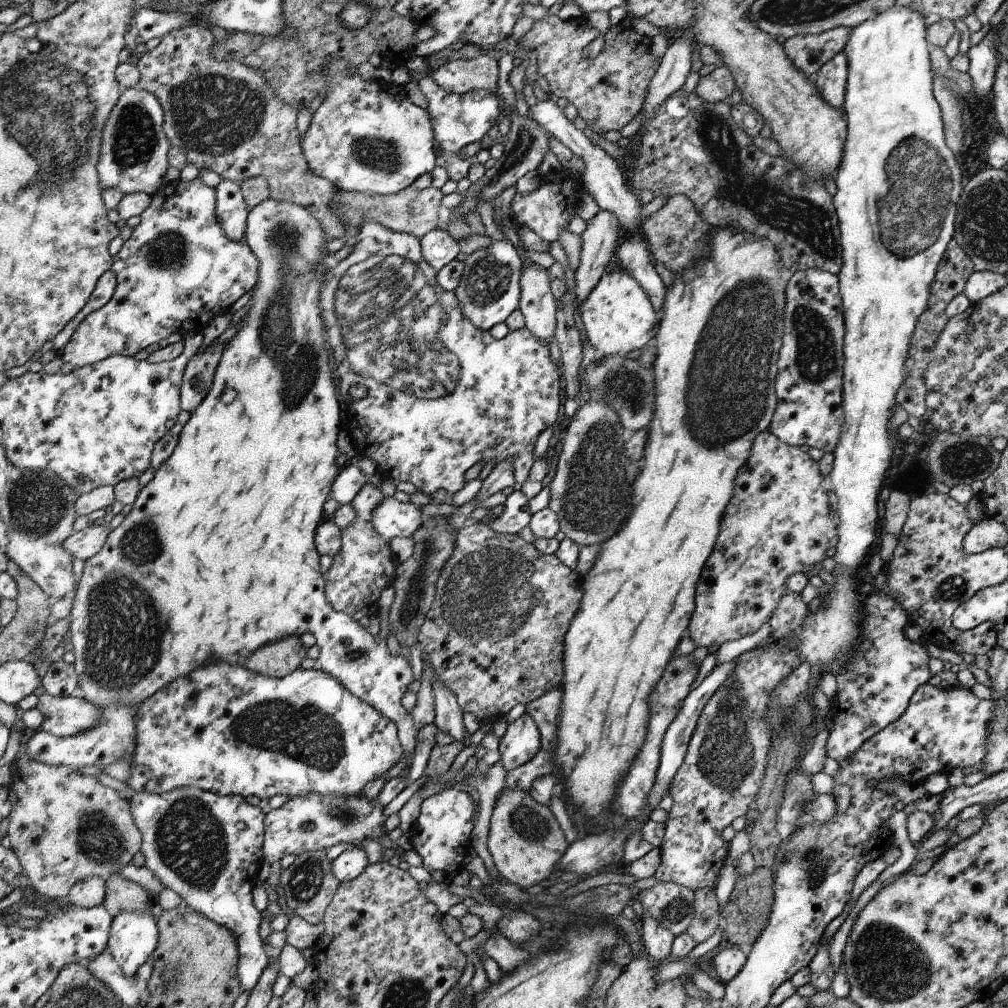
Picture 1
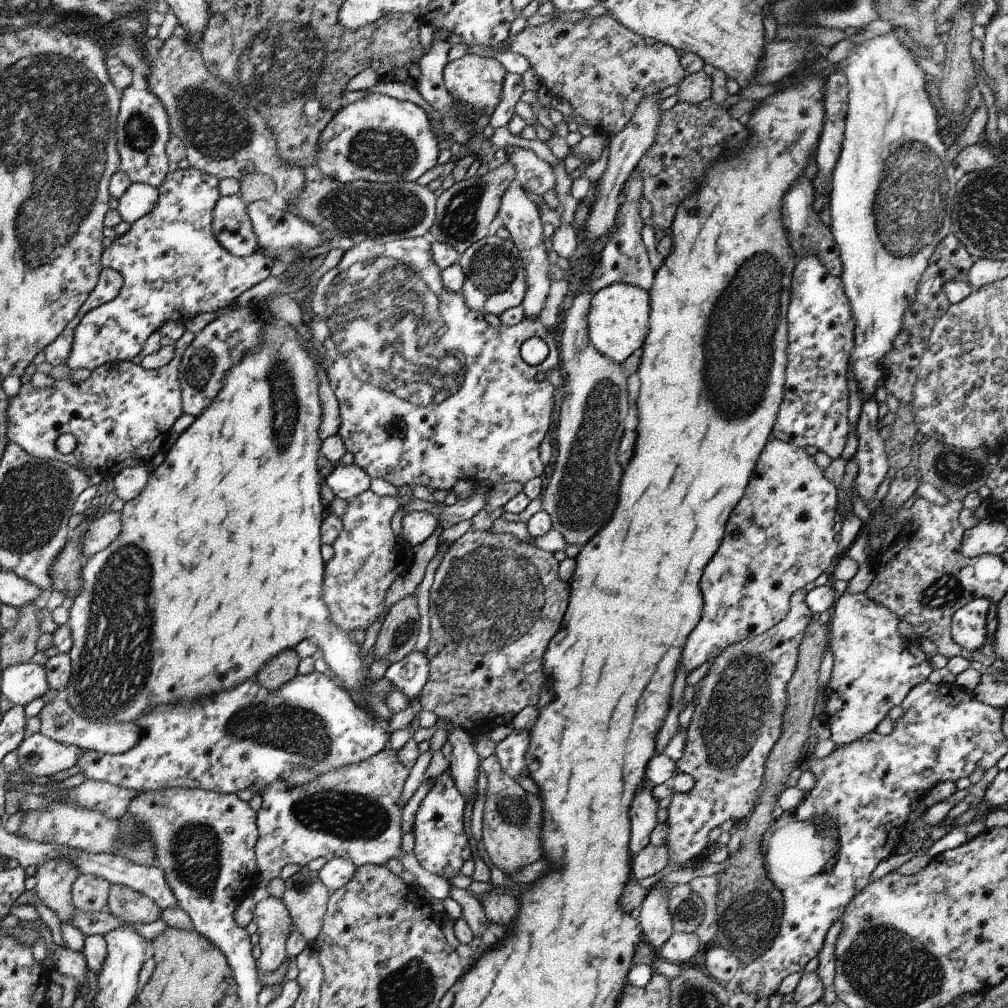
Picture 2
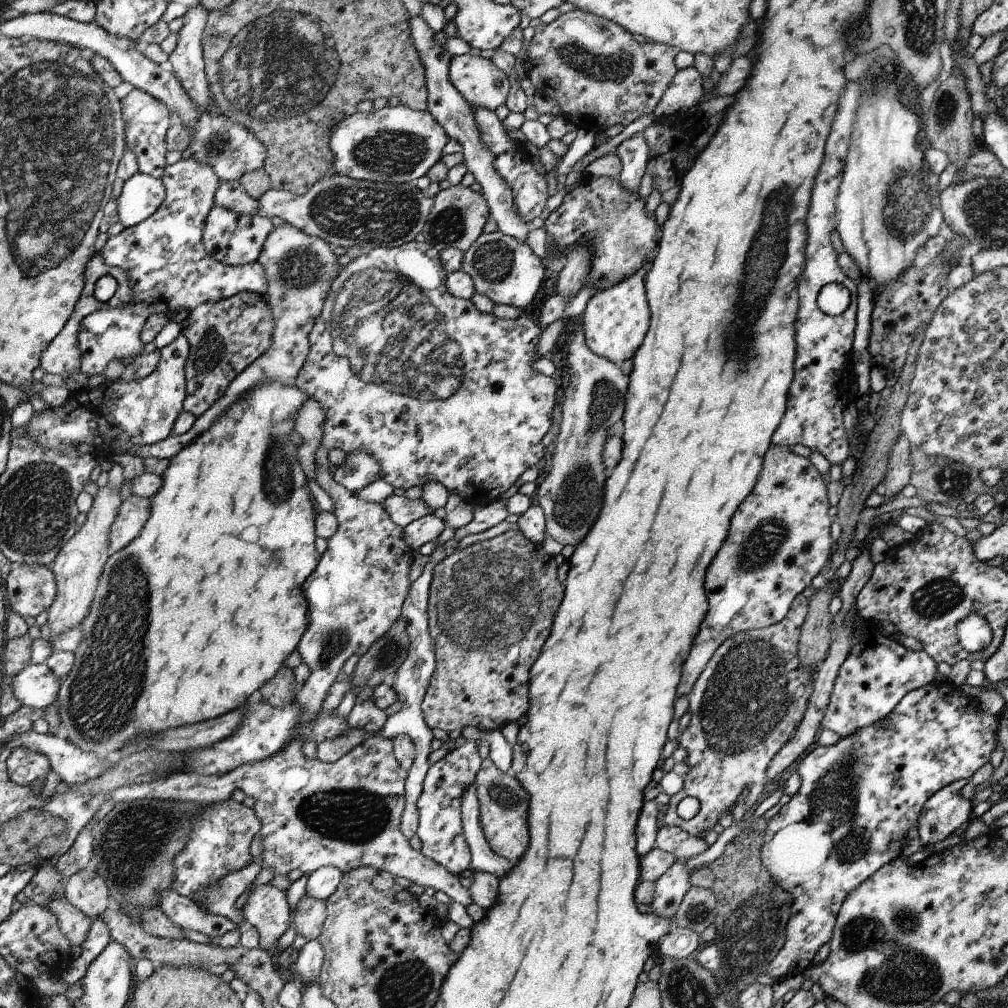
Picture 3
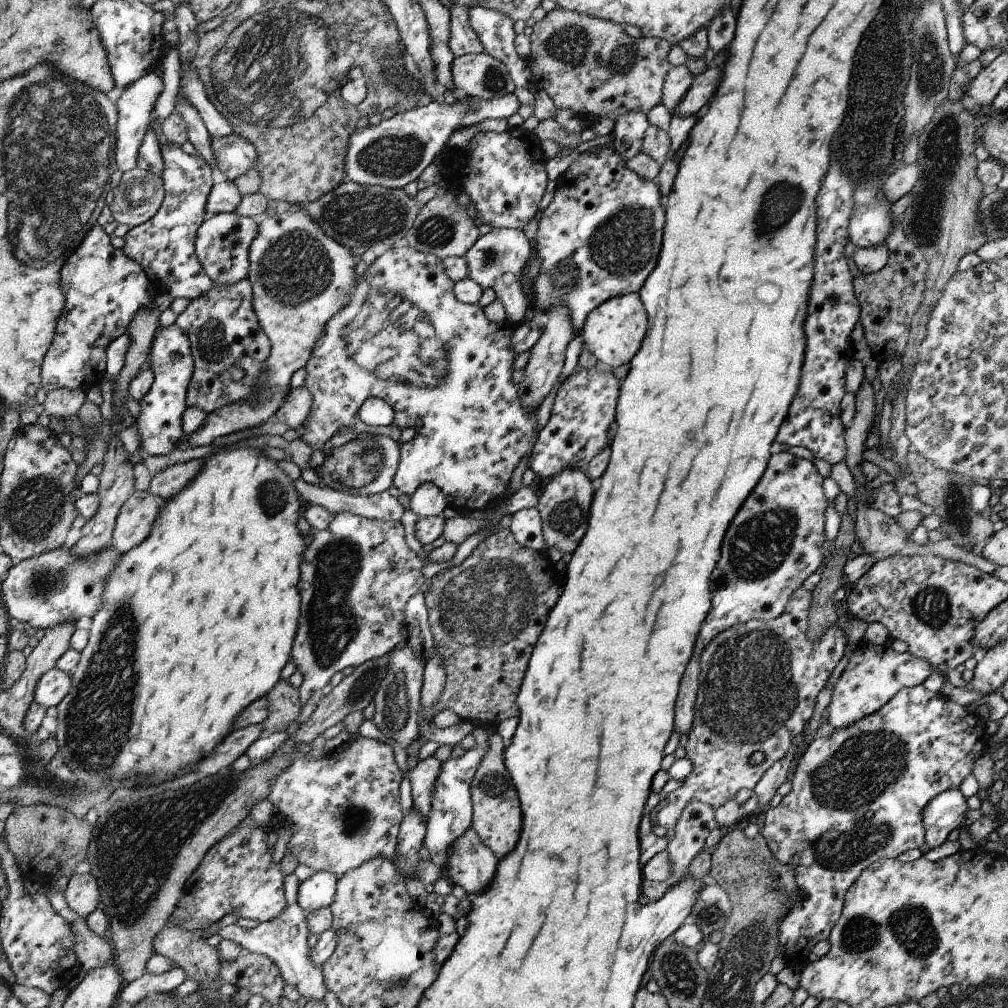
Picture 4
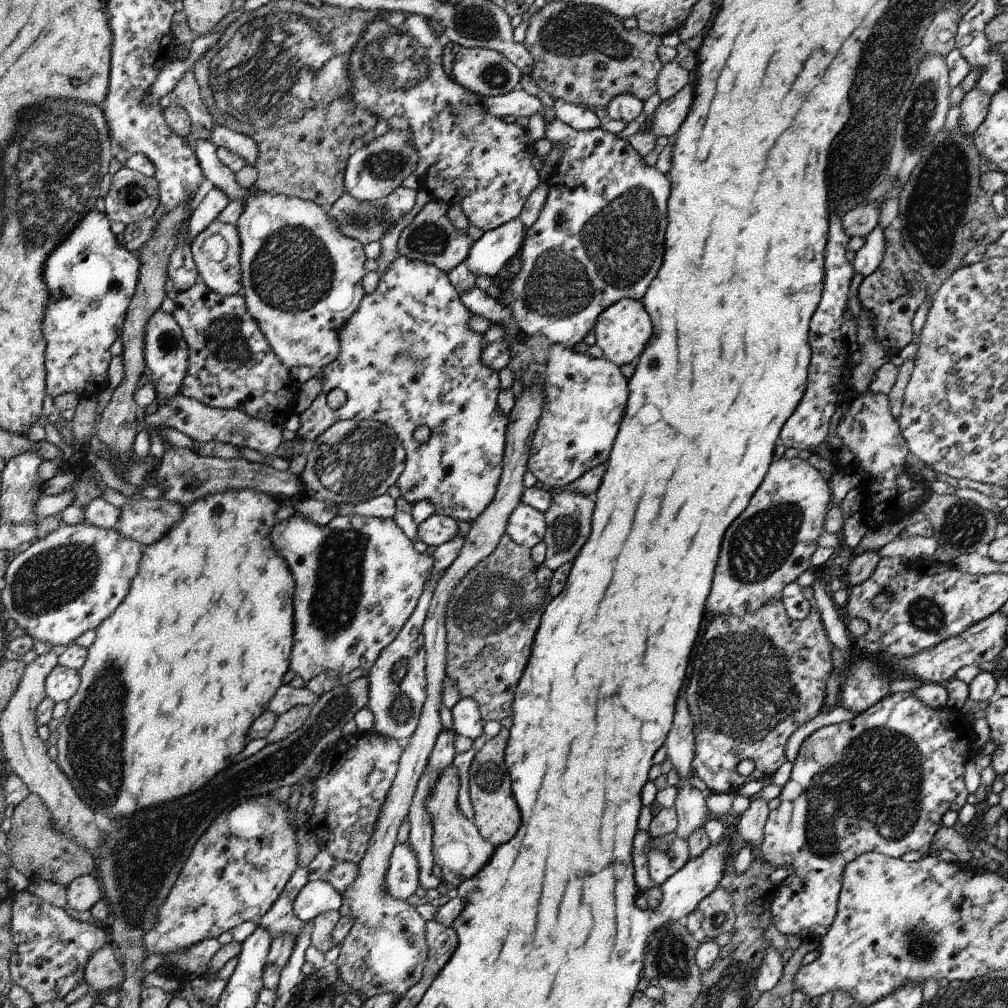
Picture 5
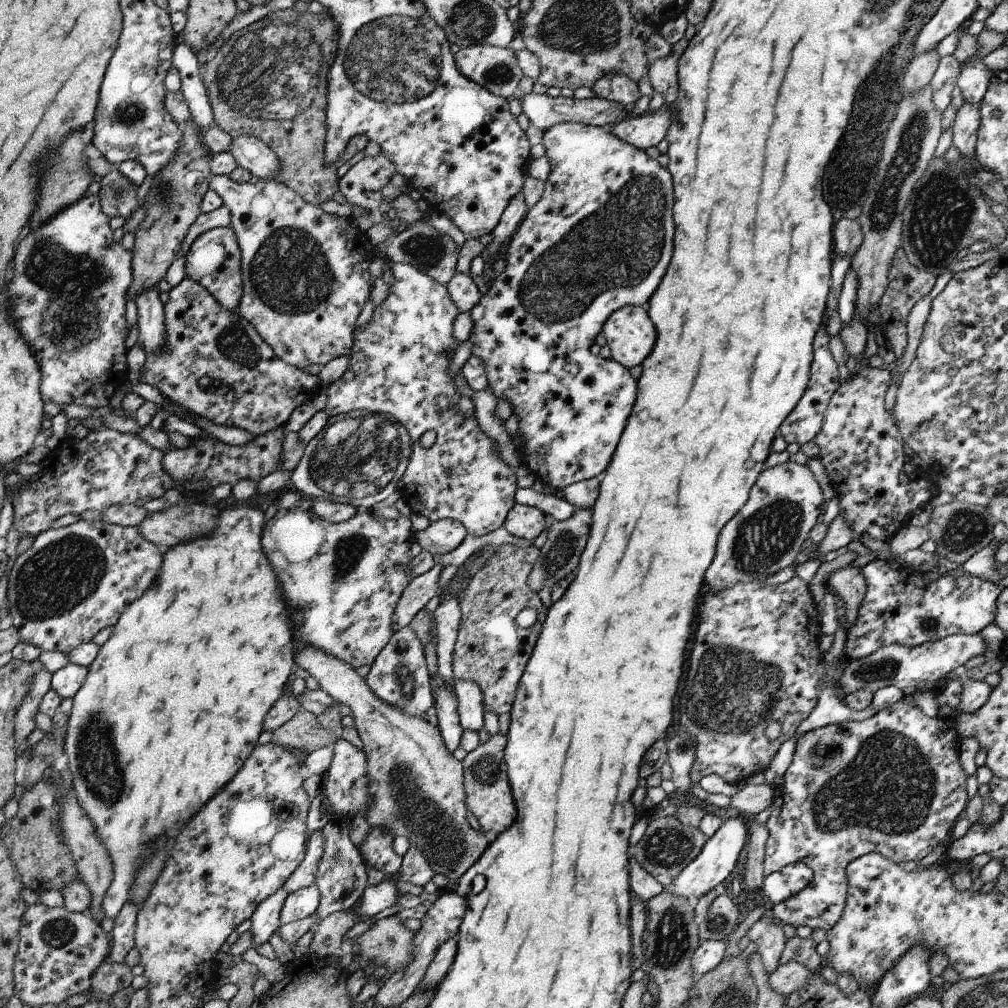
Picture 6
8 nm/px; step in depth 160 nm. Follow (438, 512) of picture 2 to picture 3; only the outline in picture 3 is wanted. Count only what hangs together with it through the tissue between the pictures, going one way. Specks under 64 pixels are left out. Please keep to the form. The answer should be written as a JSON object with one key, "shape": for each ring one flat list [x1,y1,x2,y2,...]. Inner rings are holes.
{"shape":[[394,493,388,496,381,505,392,519,402,527,407,527,412,521,418,520,428,513,435,513,420,499,411,500,404,495,398,496]]}

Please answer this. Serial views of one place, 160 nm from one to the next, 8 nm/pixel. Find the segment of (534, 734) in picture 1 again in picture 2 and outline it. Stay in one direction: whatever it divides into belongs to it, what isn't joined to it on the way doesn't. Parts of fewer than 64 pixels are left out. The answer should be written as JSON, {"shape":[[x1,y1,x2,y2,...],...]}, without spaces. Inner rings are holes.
{"shape":[[514,729,505,740,495,747,495,755,502,770,512,778,529,776,525,754,529,745,529,731]]}

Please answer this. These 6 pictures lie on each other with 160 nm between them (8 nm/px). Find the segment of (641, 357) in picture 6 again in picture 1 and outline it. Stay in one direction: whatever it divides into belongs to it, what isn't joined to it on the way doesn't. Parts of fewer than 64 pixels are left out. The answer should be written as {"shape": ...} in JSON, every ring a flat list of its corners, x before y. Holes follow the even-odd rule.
{"shape":[[623,270,604,273,592,292,579,306,584,333,589,344,604,357,626,355,632,350,644,349,660,330,660,317,648,293,638,281]]}

